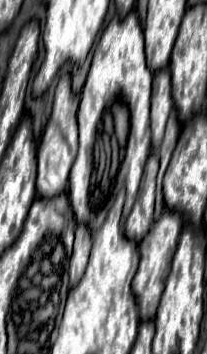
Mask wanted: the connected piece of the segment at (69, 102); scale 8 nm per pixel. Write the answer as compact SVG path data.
M63 75L55 87L53 109L37 151L37 195L41 197L55 197L57 193L63 193L67 189L73 157L77 155L77 109L79 109L79 97L71 89L69 75Z

